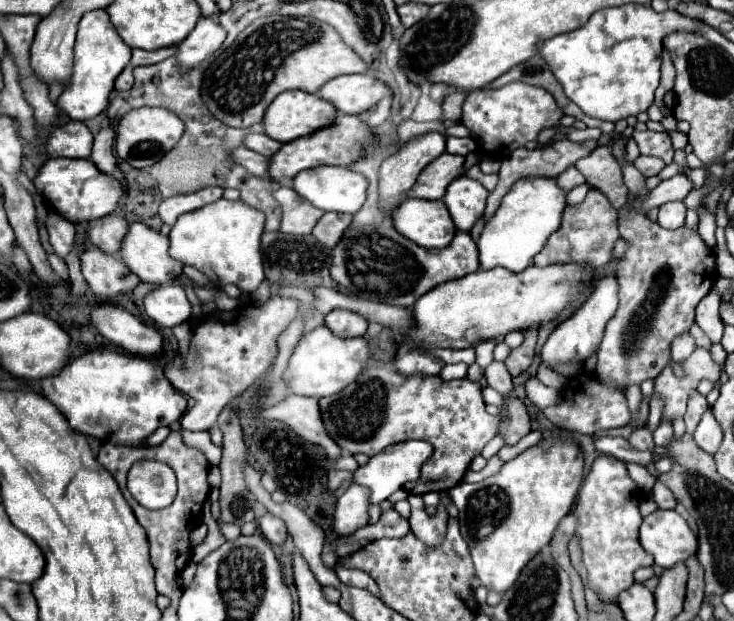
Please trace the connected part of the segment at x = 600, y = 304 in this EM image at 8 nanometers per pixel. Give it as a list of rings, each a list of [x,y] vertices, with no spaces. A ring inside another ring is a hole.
[[[605,273],[595,281],[593,291],[587,297],[587,301],[569,319],[565,319],[563,323],[557,325],[555,331],[549,335],[547,343],[543,345],[541,357],[543,357],[545,365],[563,363],[563,361],[571,361],[571,359],[585,361],[591,353],[595,353],[599,349],[605,325],[615,315],[615,309],[617,309],[617,301],[619,301],[617,299],[617,287],[619,285],[617,285],[615,273]]]

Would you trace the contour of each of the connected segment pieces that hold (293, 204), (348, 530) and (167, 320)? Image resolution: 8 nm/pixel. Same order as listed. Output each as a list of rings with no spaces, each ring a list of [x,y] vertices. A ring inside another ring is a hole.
[[[281,185],[273,191],[273,197],[281,205],[281,233],[287,235],[309,235],[317,219],[323,215],[321,209],[303,201],[291,187]]]
[[[351,483],[351,487],[337,499],[333,513],[333,531],[337,535],[351,535],[367,525],[369,491],[361,485]]]
[[[179,285],[157,287],[145,297],[145,313],[157,327],[175,327],[191,317],[191,303]]]

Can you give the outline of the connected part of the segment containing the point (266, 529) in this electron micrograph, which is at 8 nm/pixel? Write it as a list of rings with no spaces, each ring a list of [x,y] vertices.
[[[267,513],[267,515],[259,517],[257,523],[259,523],[261,533],[265,535],[265,539],[267,539],[271,545],[283,545],[283,543],[287,541],[289,533],[287,533],[287,527],[285,527],[285,521],[283,521],[283,519]]]

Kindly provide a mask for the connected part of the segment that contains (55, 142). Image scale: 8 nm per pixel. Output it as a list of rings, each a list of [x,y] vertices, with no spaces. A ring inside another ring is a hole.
[[[69,121],[61,127],[55,127],[45,139],[47,157],[89,157],[93,145],[91,131],[81,121]]]

